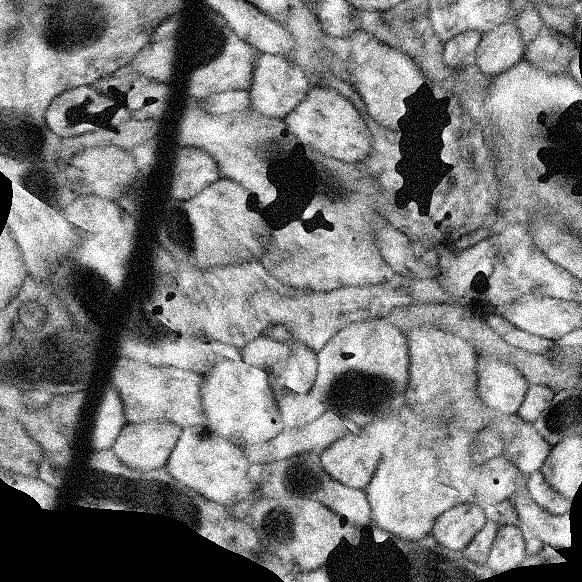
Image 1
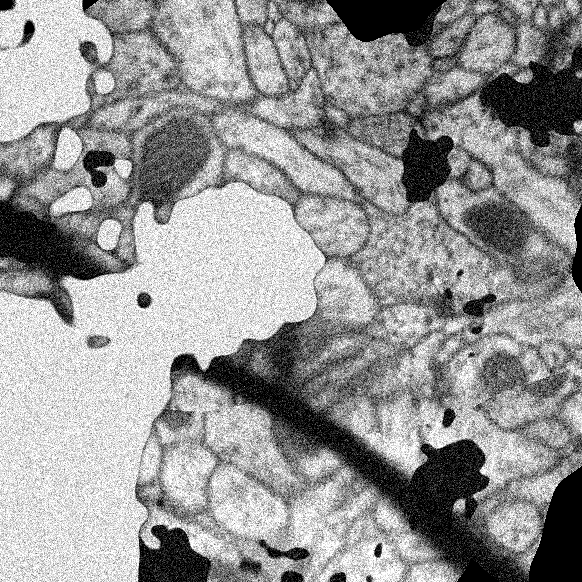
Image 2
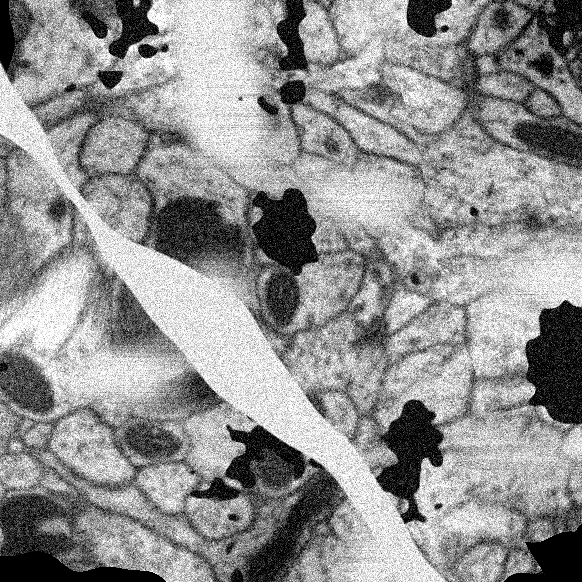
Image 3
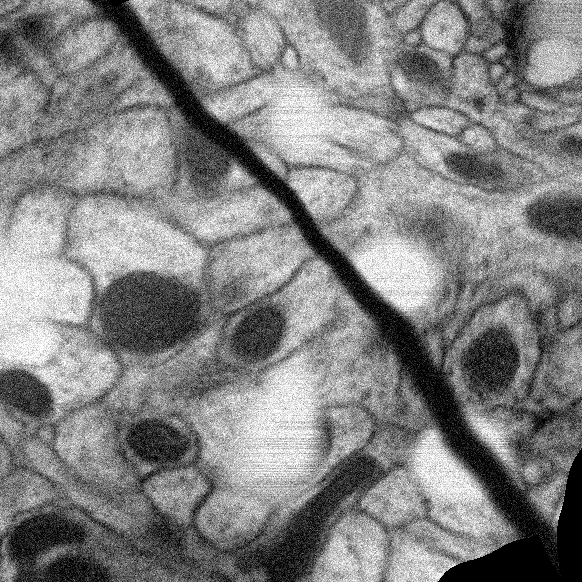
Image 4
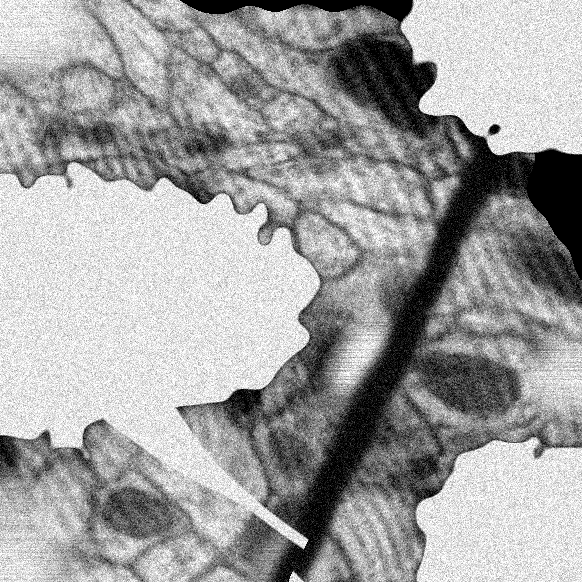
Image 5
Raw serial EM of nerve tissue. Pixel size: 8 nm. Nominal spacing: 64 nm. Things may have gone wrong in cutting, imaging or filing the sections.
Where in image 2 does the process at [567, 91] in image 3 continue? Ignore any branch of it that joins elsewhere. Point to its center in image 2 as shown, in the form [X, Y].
[480, 121]

